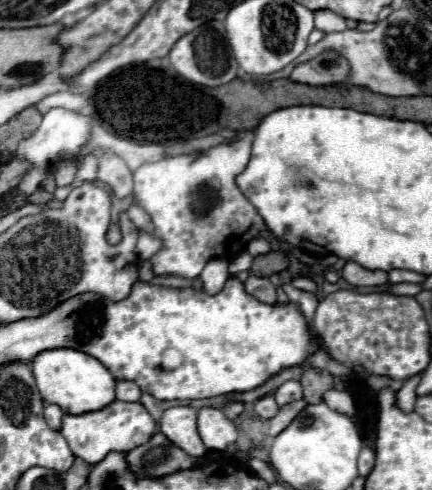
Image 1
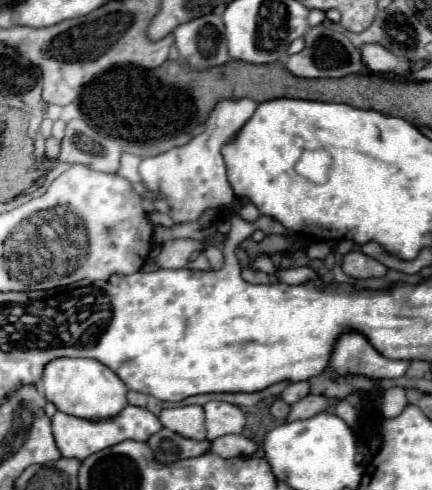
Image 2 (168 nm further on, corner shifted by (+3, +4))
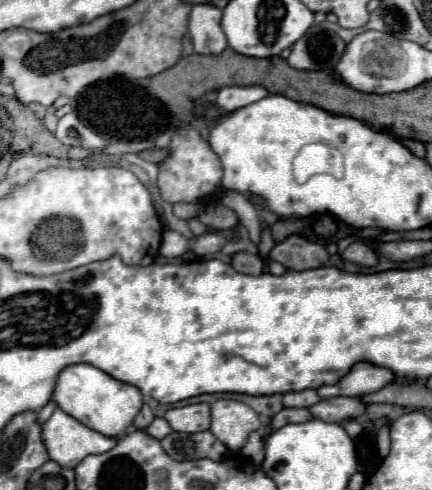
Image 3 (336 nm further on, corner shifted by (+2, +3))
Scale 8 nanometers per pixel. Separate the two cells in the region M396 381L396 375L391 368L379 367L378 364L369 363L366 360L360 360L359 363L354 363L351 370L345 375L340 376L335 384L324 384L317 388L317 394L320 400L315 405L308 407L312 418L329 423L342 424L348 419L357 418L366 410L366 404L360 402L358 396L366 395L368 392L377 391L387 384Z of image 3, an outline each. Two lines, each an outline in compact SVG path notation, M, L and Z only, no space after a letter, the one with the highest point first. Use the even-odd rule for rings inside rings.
M360 360L359 363L352 364L351 370L340 376L335 384L324 384L316 391L320 399L337 396L358 397L386 387L392 381L396 381L396 375L391 368Z
M337 396L320 399L315 405L308 407L308 410L314 419L342 424L343 421L363 414L366 406L358 397Z

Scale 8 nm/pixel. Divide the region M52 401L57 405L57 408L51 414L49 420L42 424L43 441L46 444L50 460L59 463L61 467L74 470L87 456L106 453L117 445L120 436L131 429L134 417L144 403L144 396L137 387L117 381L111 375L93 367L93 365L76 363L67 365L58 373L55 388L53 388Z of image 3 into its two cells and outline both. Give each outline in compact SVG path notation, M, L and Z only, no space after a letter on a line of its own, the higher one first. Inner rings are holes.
M76 363L67 365L58 373L55 388L53 388L52 401L58 409L65 411L67 415L71 415L83 423L85 427L109 437L120 438L131 429L134 417L144 403L144 396L137 387L117 381L93 365Z
M58 408L42 428L50 460L73 470L87 456L106 453L119 442L119 438L93 431Z

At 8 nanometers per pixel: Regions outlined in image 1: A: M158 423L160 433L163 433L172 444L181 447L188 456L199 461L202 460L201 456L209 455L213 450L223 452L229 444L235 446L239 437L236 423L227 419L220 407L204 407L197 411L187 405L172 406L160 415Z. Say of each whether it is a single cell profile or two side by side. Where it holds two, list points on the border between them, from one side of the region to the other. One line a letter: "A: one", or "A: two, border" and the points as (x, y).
A: two, border (197, 411), (196, 428), (202, 444), (209, 453)

